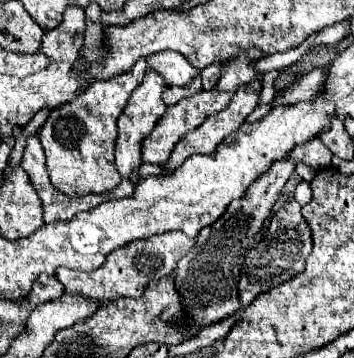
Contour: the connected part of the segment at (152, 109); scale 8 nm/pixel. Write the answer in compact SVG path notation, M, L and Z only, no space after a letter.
M149 69L141 81L141 85L131 93L125 109L123 109L123 115L119 117L119 137L117 137L117 145L115 145L115 165L117 165L117 171L121 173L121 177L129 177L131 171L137 171L141 167L141 141L153 131L155 123L159 121L159 117L165 113L167 105L163 103L163 97L161 93L165 91L167 83L161 79L159 73L155 73L153 69Z

